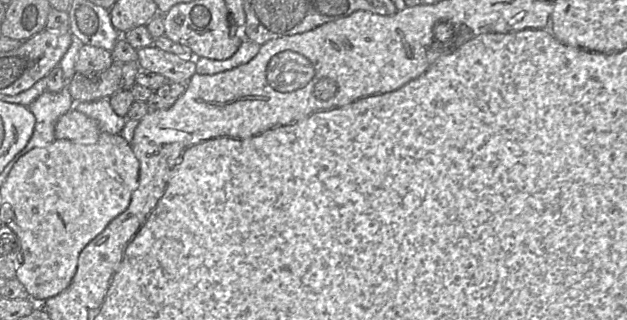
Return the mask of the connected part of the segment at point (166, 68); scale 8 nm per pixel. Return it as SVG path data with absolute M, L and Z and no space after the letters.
M153 45L137 49L137 55L140 69L161 74L167 82L187 83L196 73L195 58L184 59Z

